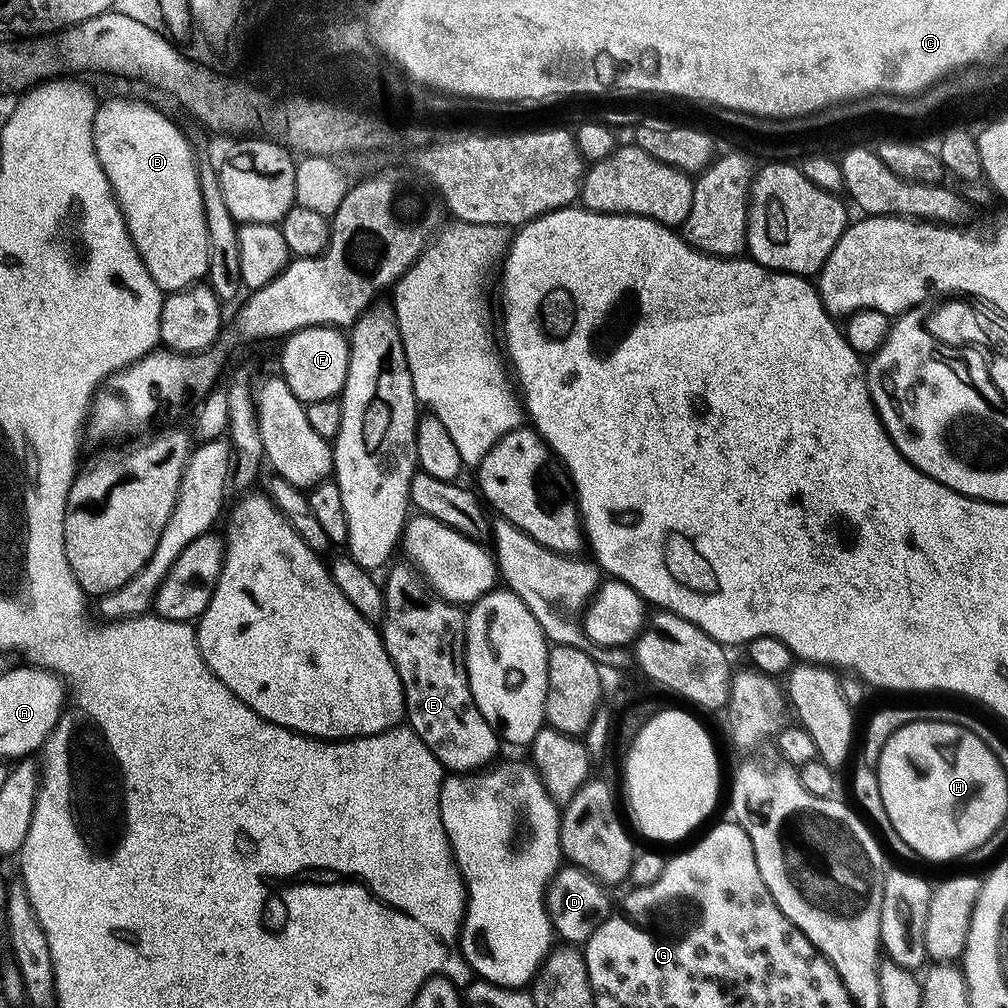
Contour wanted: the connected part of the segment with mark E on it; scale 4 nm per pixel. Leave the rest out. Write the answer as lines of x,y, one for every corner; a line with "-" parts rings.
393,563
387,569
388,581
383,581
382,584
384,614
378,631
384,640
386,654
390,662
394,662
394,670
398,670
398,678
402,682
407,727
412,728
414,734
422,738
422,742
426,742
430,754
434,754
434,758
438,758
440,765
449,773
467,774
487,769
497,759
495,756
500,752
502,741
490,726
490,722
482,718
482,710
478,710
474,694
470,694
470,682
464,661
465,609
437,596
424,583
411,563
403,563

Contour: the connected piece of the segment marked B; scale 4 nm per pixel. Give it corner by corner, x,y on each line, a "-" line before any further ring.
108,100
99,105
96,109
96,117
92,119
92,141
94,150
98,154
98,162
106,174
106,178
112,187
112,193
116,195
116,201
120,207
120,213
124,216
124,221
128,227
130,238
146,266
150,270
150,278
160,288
161,292
167,294
177,292
183,288
189,288
191,284
203,281
208,275
207,264
207,230
206,230
206,210
203,209
202,190
199,188
199,176
196,173
197,157
192,156
192,148
188,145
186,137
180,133
180,128
161,109
151,102
143,104
140,100

